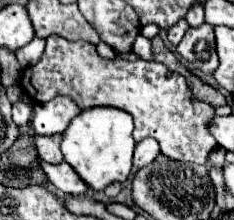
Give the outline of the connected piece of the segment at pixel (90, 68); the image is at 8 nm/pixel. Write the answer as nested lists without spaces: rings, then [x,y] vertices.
[[[48,37],[46,49],[40,61],[26,67],[20,77],[20,87],[34,103],[46,103],[52,97],[68,95],[80,109],[108,105],[124,109],[134,117],[136,143],[144,137],[154,137],[166,157],[184,163],[206,163],[206,155],[218,147],[210,133],[210,121],[214,119],[214,107],[198,101],[188,91],[186,79],[172,73],[166,65],[156,61],[122,61],[104,59],[98,55],[96,45],[88,41],[66,41],[64,37]]]

